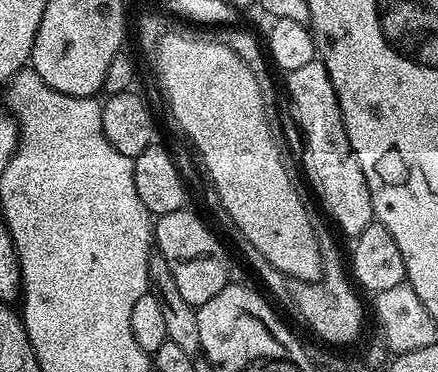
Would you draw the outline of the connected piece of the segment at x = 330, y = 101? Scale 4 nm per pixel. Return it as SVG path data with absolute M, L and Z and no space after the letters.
M315 59L311 62L306 62L302 68L291 70L284 73L283 80L285 80L285 92L289 95L289 108L293 111L293 120L297 123L297 128L301 131L301 136L305 139L305 176L309 179L309 184L313 187L313 192L317 195L317 200L321 203L321 208L330 216L328 219L341 227L341 232L348 238L355 238L359 234L363 234L363 230L367 230L369 224L374 223L375 217L373 215L373 203L371 202L371 190L367 186L367 178L363 178L363 166L359 166L359 158L355 158L355 150L351 150L351 142L347 138L347 130L343 126L343 114L339 110L339 98L335 86L331 86L331 74L327 74L327 66L321 59Z

